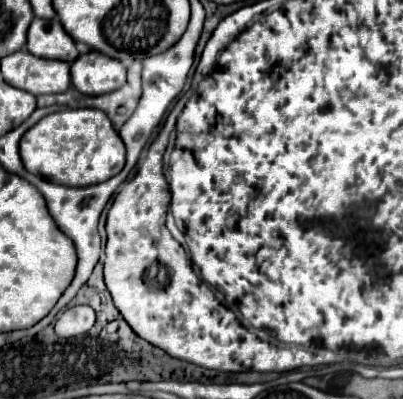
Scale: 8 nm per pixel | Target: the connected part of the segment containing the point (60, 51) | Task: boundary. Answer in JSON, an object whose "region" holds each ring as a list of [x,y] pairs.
{"region":[[[36,17],[28,29],[26,49],[32,55],[48,57],[48,59],[62,59],[66,63],[72,63],[78,57],[76,43],[64,31],[58,17],[52,17],[52,19]]]}

